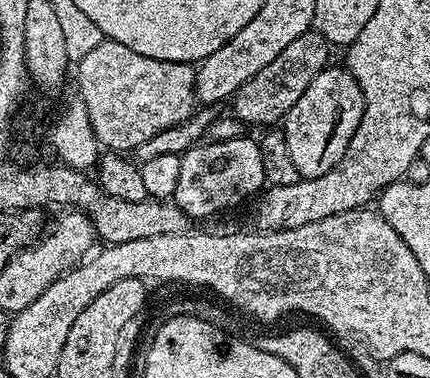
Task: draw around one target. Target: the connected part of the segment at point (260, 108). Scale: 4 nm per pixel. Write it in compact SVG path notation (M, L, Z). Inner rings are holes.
M308 31L299 35L289 47L281 51L281 55L274 59L273 63L266 64L234 93L233 116L243 121L248 127L278 126L293 107L293 103L297 103L297 99L305 95L305 87L309 87L309 83L317 79L319 72L328 68L330 61L327 60L330 59L331 53L333 53L332 45L320 33Z

